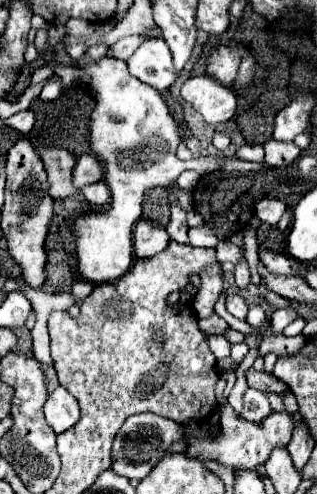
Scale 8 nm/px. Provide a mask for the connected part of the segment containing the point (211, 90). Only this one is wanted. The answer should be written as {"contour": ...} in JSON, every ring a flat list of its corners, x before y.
{"contour":[[190,77,180,93,212,125,226,123,236,113,236,95,210,77]]}

